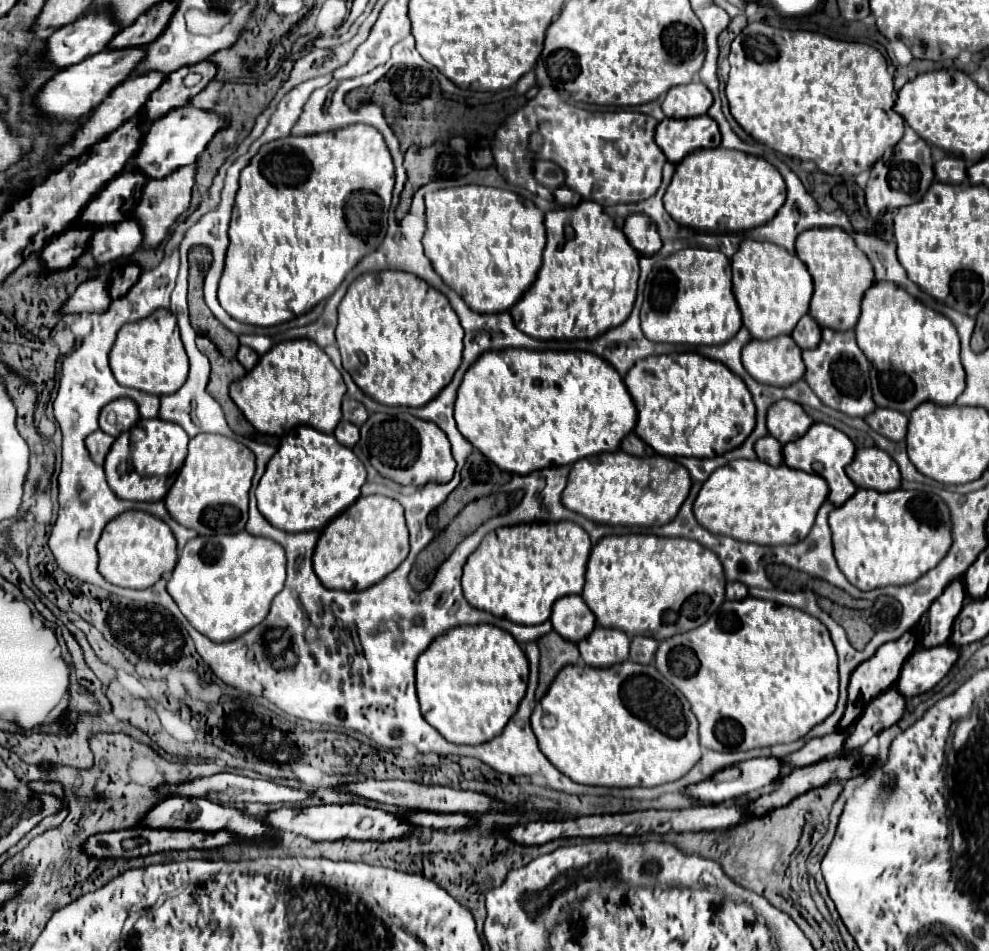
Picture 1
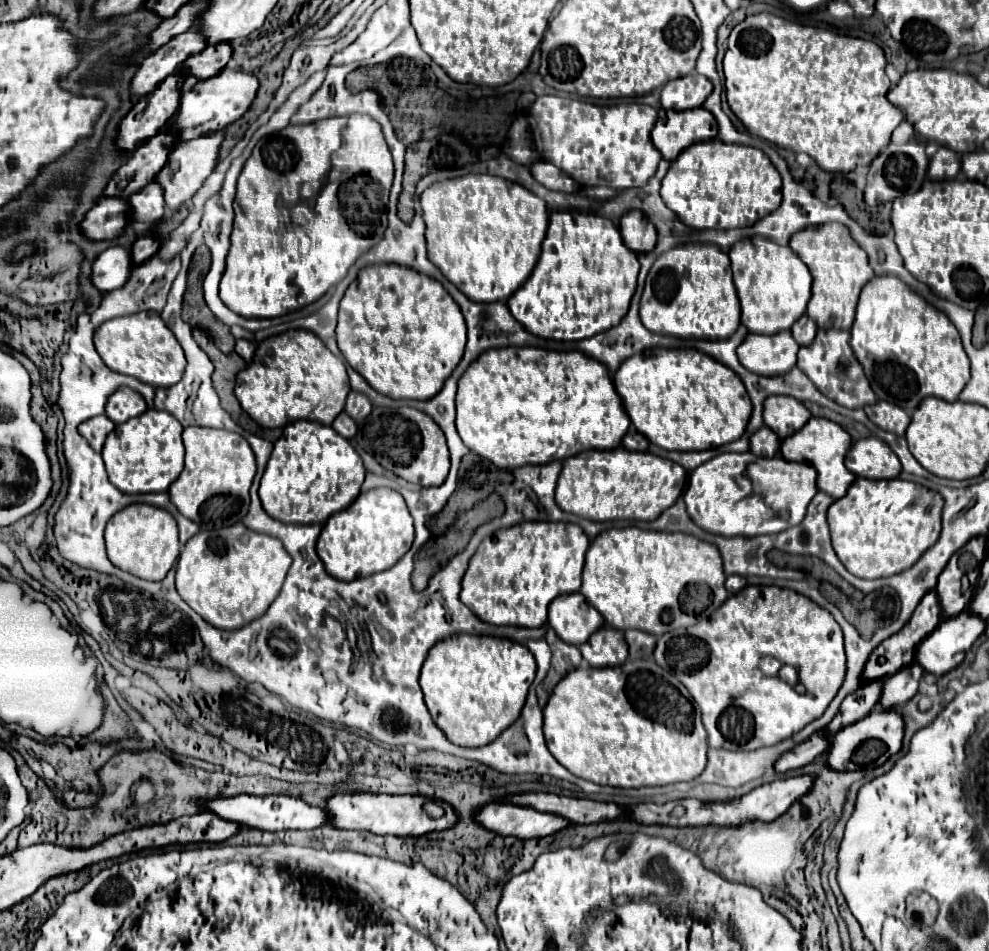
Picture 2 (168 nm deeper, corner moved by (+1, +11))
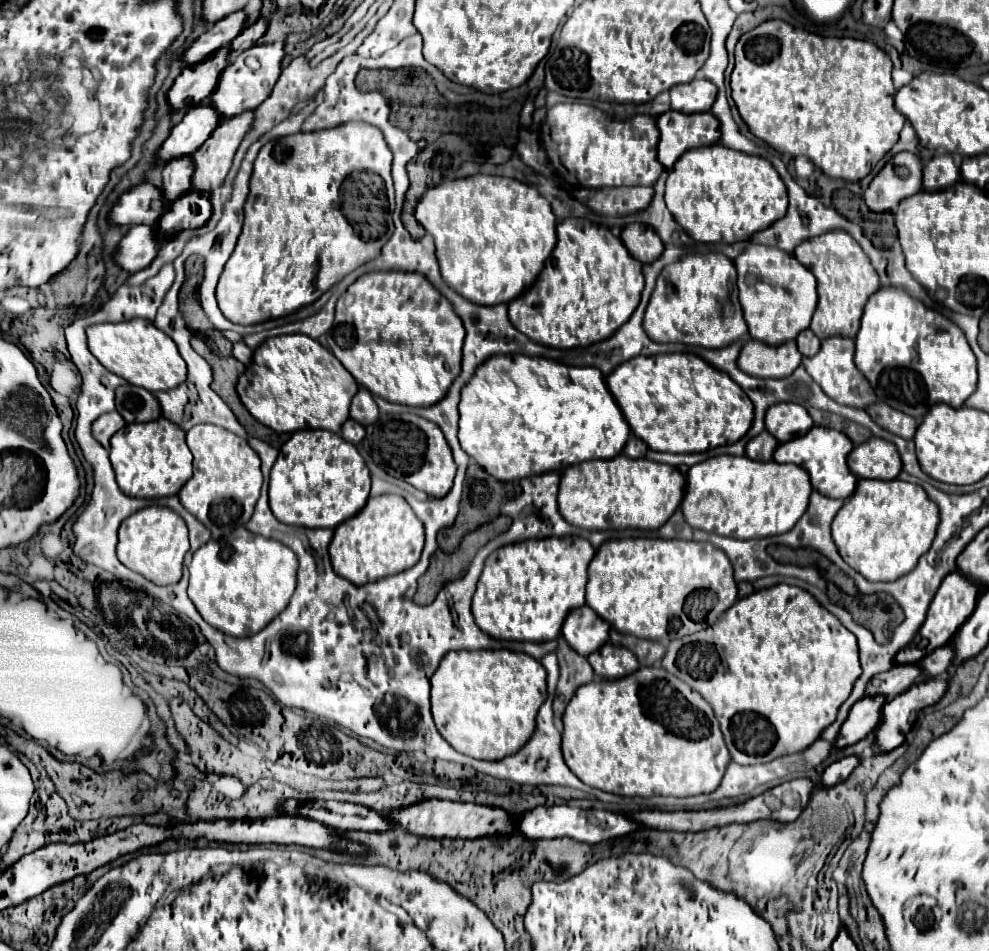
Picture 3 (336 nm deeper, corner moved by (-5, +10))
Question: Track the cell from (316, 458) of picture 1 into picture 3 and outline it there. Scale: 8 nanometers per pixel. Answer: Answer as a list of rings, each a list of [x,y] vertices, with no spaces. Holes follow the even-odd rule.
[[[298,430],[280,448],[270,476],[270,510],[290,526],[336,528],[356,516],[370,494],[370,472],[356,446],[328,430]]]

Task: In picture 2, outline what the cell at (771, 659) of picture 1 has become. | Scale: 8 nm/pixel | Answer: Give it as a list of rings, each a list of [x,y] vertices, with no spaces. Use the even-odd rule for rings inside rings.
[[[748,585],[740,593],[730,595],[710,615],[706,625],[702,631],[690,631],[688,627],[680,637],[678,631],[662,635],[654,649],[654,659],[660,667],[670,669],[690,691],[702,711],[708,743],[714,749],[752,751],[788,739],[824,713],[844,681],[846,657],[840,625],[826,609],[800,593],[780,587]]]

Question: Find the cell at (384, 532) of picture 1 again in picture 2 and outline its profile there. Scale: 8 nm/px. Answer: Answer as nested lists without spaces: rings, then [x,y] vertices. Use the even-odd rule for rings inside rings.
[[[376,487],[360,493],[346,511],[340,511],[326,521],[316,551],[328,575],[352,581],[390,569],[412,547],[412,541],[414,525],[402,495],[390,487]]]

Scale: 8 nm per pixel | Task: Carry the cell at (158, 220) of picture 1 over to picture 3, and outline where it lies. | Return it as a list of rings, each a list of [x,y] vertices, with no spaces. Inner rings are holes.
[[[242,112],[234,118],[222,120],[222,124],[210,134],[210,138],[192,154],[196,170],[192,176],[192,188],[214,190],[218,188],[232,168],[234,154],[254,124],[254,112]]]

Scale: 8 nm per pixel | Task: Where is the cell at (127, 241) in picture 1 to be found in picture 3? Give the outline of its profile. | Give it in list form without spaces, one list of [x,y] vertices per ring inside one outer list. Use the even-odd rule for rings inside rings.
[[[180,156],[180,158],[170,160],[162,172],[164,198],[172,202],[178,196],[182,196],[184,192],[188,192],[192,186],[192,172],[194,172],[192,156]]]

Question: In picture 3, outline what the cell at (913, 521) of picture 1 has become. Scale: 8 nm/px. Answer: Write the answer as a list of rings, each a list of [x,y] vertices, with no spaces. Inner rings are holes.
[[[858,480],[856,492],[846,500],[846,504],[840,508],[832,522],[832,538],[840,550],[840,556],[844,562],[848,562],[856,572],[860,572],[870,582],[894,582],[900,576],[908,574],[922,554],[928,552],[936,528],[938,528],[938,506],[926,496],[926,492],[918,484],[892,480],[892,482],[880,482],[880,480]]]

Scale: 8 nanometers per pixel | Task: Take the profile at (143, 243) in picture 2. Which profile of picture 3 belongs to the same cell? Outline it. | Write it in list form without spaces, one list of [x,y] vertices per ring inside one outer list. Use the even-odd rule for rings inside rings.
[[[188,190],[184,196],[176,198],[168,212],[160,218],[158,230],[162,236],[174,236],[184,228],[202,228],[208,218],[212,216],[212,204],[210,204],[210,192],[196,192]]]

